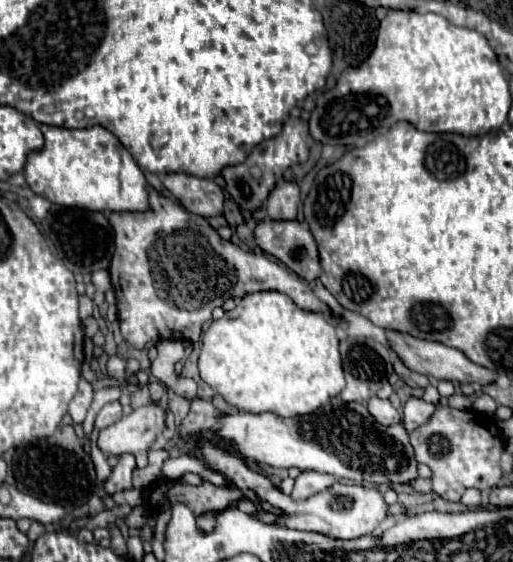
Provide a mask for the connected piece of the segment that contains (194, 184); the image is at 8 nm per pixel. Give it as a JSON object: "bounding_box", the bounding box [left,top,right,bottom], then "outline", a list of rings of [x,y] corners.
{"bounding_box":[161,173,225,217],"outline":[[[167,173],[161,175],[161,181],[187,211],[201,217],[217,217],[223,213],[225,195],[215,181],[187,173]]]}

